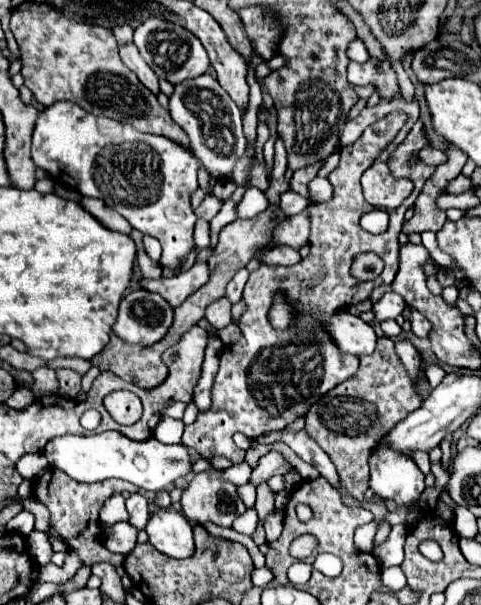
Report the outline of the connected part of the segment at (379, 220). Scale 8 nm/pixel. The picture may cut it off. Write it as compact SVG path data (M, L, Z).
M377 209L364 214L360 219L361 227L372 234L384 232L387 229L388 222L388 213L385 210L377 211Z

